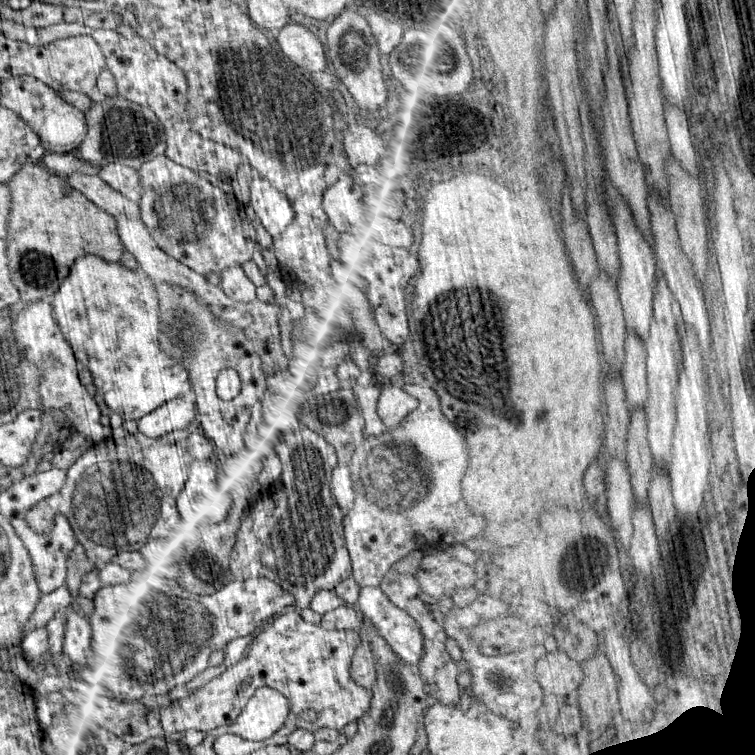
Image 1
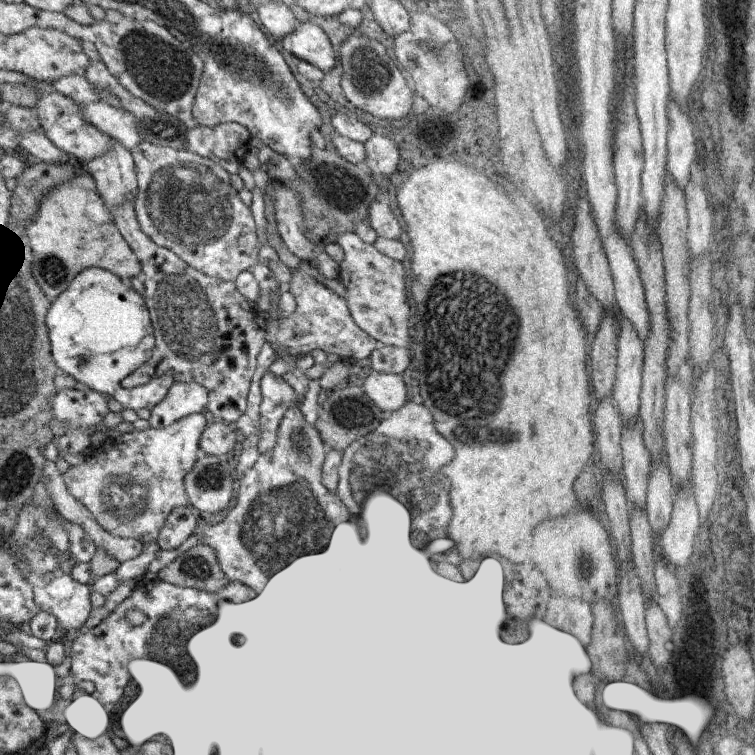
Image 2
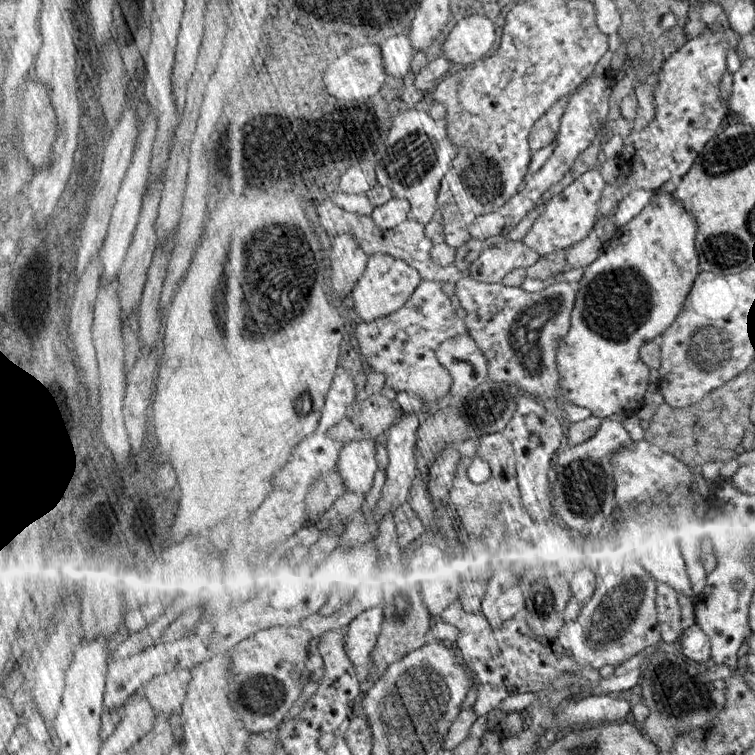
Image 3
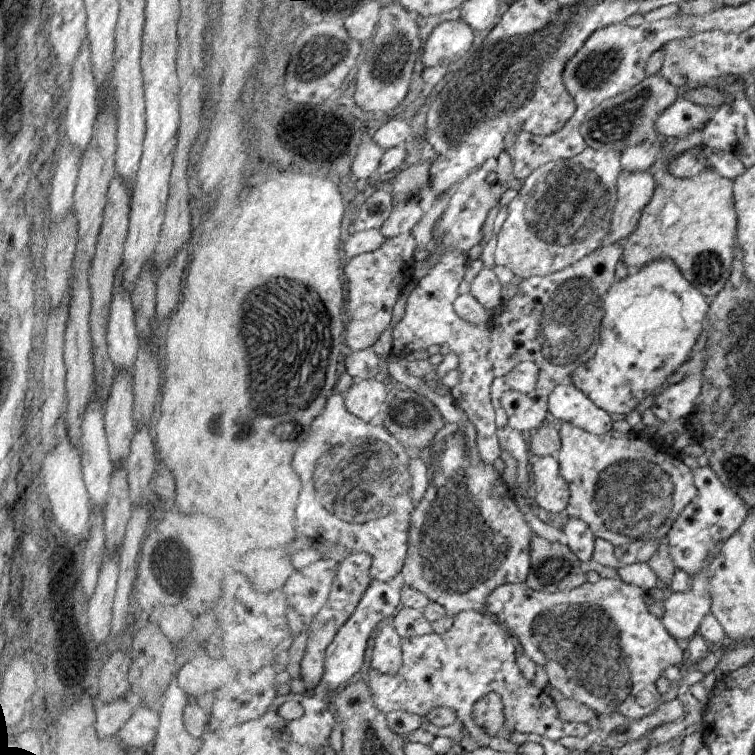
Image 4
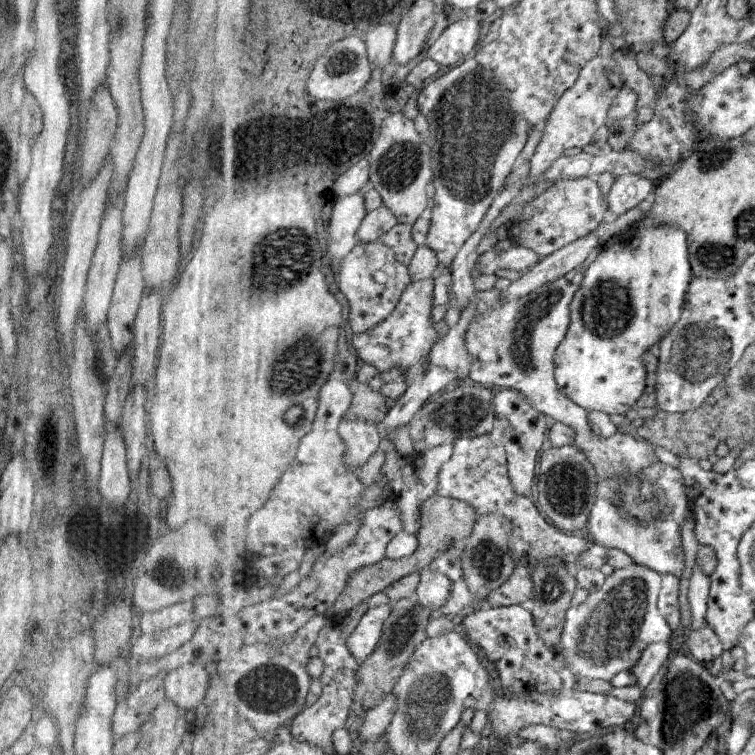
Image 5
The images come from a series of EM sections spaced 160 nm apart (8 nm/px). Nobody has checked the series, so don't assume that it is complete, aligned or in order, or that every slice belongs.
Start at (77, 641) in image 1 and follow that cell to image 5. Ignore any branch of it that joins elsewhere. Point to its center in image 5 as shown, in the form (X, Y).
(650, 659)

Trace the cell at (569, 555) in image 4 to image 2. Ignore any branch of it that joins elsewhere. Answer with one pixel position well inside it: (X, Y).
(198, 569)

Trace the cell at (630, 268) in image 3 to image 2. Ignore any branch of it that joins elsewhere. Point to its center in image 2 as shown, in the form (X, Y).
(100, 332)

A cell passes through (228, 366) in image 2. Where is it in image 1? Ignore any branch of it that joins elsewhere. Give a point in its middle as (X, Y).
(205, 346)

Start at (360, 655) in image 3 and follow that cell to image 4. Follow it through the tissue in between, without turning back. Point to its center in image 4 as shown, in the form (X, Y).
(343, 658)

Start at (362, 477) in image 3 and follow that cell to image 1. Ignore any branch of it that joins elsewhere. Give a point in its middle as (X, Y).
(395, 405)

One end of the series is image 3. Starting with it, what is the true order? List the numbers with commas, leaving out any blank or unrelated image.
3, 5, 1, 4, 2

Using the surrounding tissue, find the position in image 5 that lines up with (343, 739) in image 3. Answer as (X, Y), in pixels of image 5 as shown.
(351, 739)

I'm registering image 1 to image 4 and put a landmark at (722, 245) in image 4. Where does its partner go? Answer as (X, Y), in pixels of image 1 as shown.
(29, 250)

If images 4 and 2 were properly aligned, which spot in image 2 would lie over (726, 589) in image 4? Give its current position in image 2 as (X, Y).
(28, 589)

